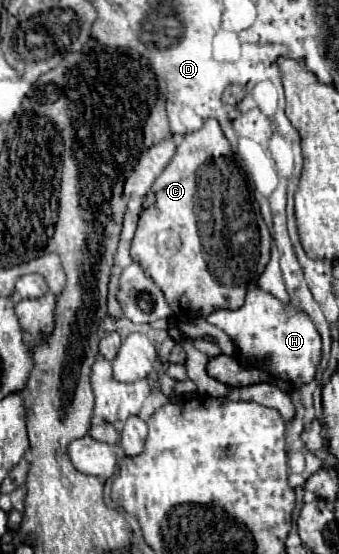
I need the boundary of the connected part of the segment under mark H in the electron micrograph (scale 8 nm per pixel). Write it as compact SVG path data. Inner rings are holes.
M255 284L249 286L245 304L237 310L217 310L207 316L209 324L221 328L235 342L241 354L251 358L267 358L265 370L285 380L289 386L303 386L315 378L317 364L321 360L321 336L313 328L313 322L303 312L297 312L291 304L281 304L267 292L261 292Z

